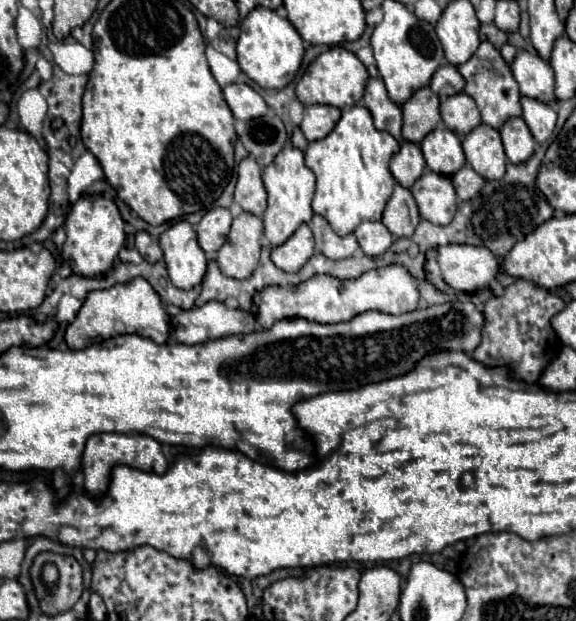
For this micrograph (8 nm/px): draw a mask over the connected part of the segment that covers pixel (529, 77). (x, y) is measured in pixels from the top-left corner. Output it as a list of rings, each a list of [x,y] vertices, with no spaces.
[[[519,50],[511,64],[511,72],[513,72],[523,96],[535,98],[549,106],[555,106],[557,98],[553,92],[555,90],[553,68],[549,64],[545,64],[539,56]]]

